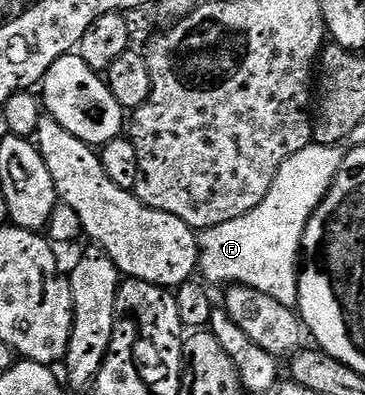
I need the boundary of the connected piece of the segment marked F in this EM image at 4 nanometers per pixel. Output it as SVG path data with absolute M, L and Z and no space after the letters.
M311 144L307 148L295 152L295 156L283 160L279 172L275 172L275 180L271 184L267 196L263 196L263 200L255 208L251 208L251 212L247 212L235 220L227 220L227 224L219 224L200 231L197 240L197 247L201 250L200 277L206 283L225 282L224 284L255 288L255 292L263 292L263 296L271 296L271 300L279 300L279 304L296 307L299 259L303 254L301 249L303 232L307 228L315 208L319 208L319 204L327 196L339 168L343 164L346 151L341 149L340 145L318 146Z

